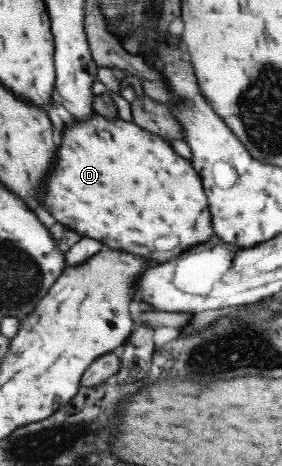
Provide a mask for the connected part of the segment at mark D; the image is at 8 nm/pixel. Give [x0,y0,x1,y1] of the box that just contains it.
[42,114,216,264]

